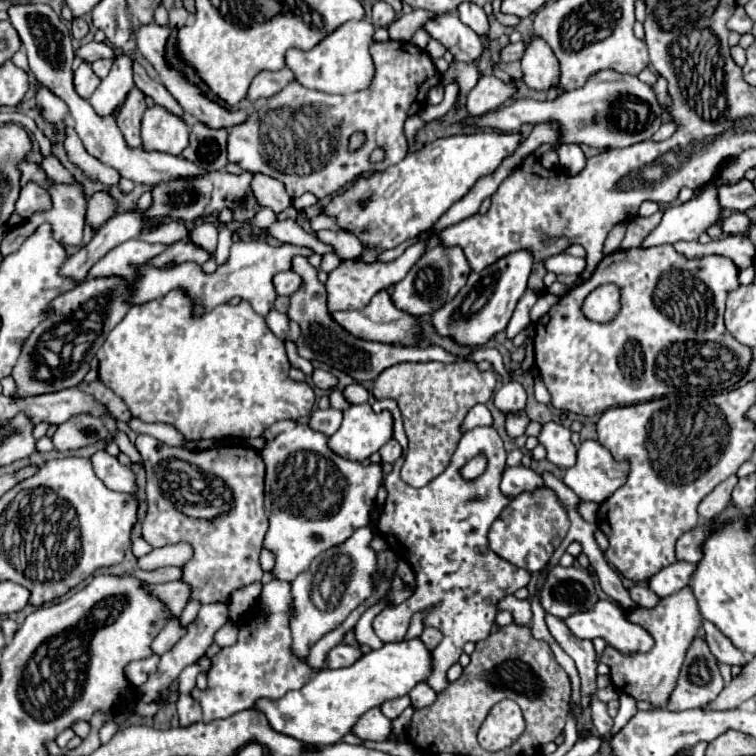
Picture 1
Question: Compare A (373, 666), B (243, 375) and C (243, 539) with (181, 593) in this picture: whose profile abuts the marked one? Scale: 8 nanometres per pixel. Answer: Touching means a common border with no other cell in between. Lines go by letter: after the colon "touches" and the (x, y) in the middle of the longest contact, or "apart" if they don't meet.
A: apart
B: apart
C: touches (187, 585)

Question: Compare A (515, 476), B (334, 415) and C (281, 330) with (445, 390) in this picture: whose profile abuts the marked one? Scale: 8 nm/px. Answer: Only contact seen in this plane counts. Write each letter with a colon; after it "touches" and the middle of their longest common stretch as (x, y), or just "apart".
A: apart
B: apart
C: apart

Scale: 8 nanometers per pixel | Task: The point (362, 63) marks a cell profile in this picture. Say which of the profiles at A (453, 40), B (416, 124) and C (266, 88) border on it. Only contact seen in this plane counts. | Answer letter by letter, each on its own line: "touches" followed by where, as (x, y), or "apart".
A: apart
B: apart
C: touches (290, 70)

